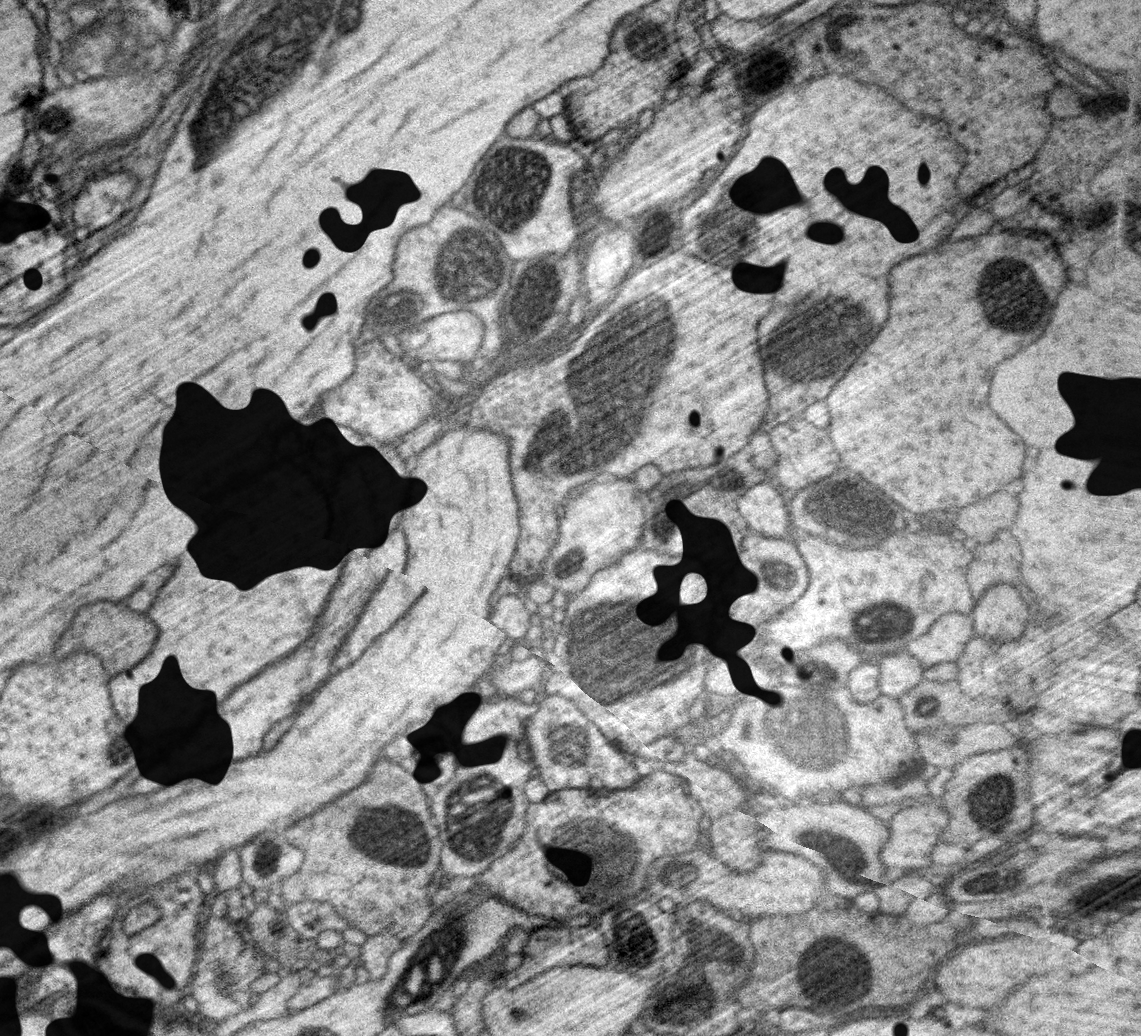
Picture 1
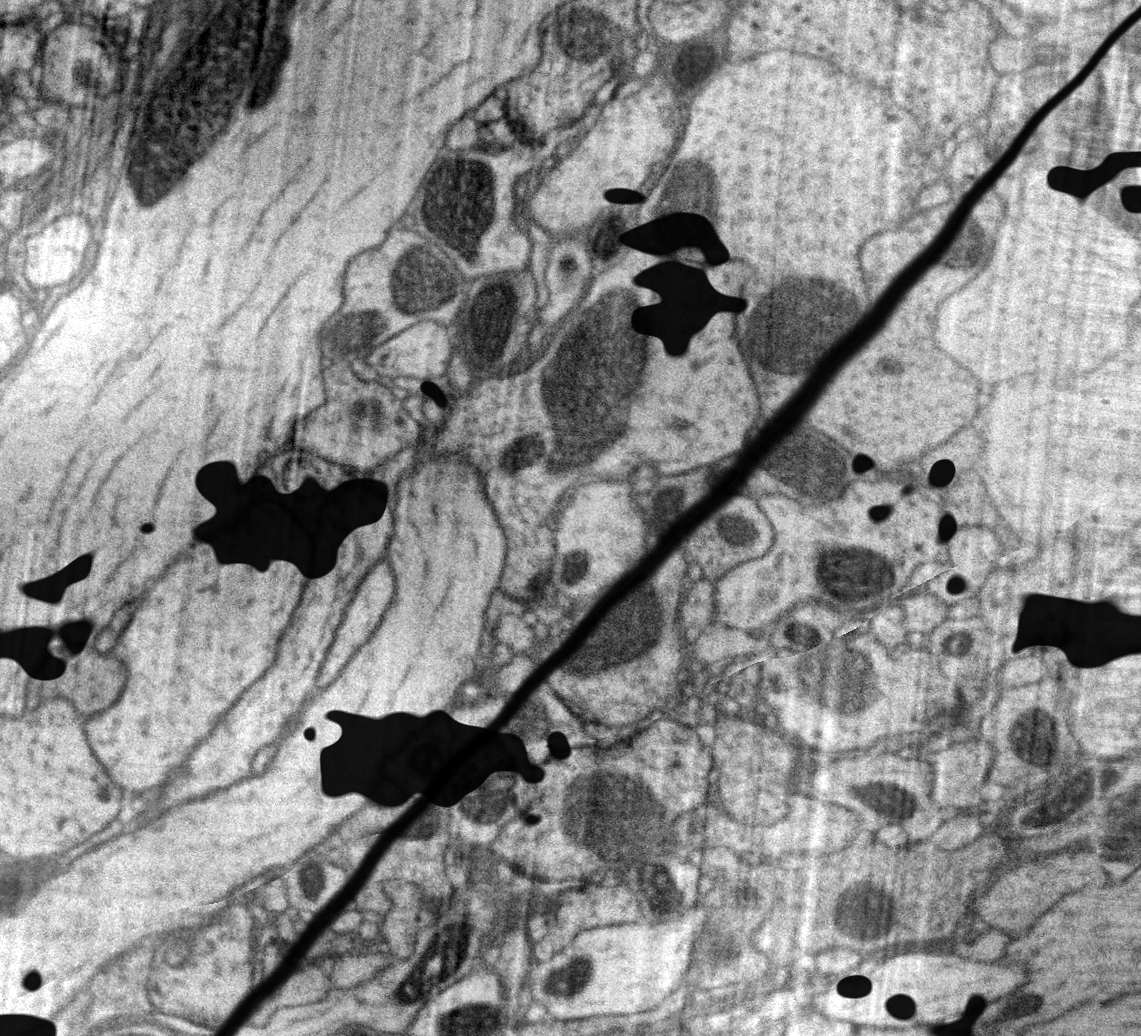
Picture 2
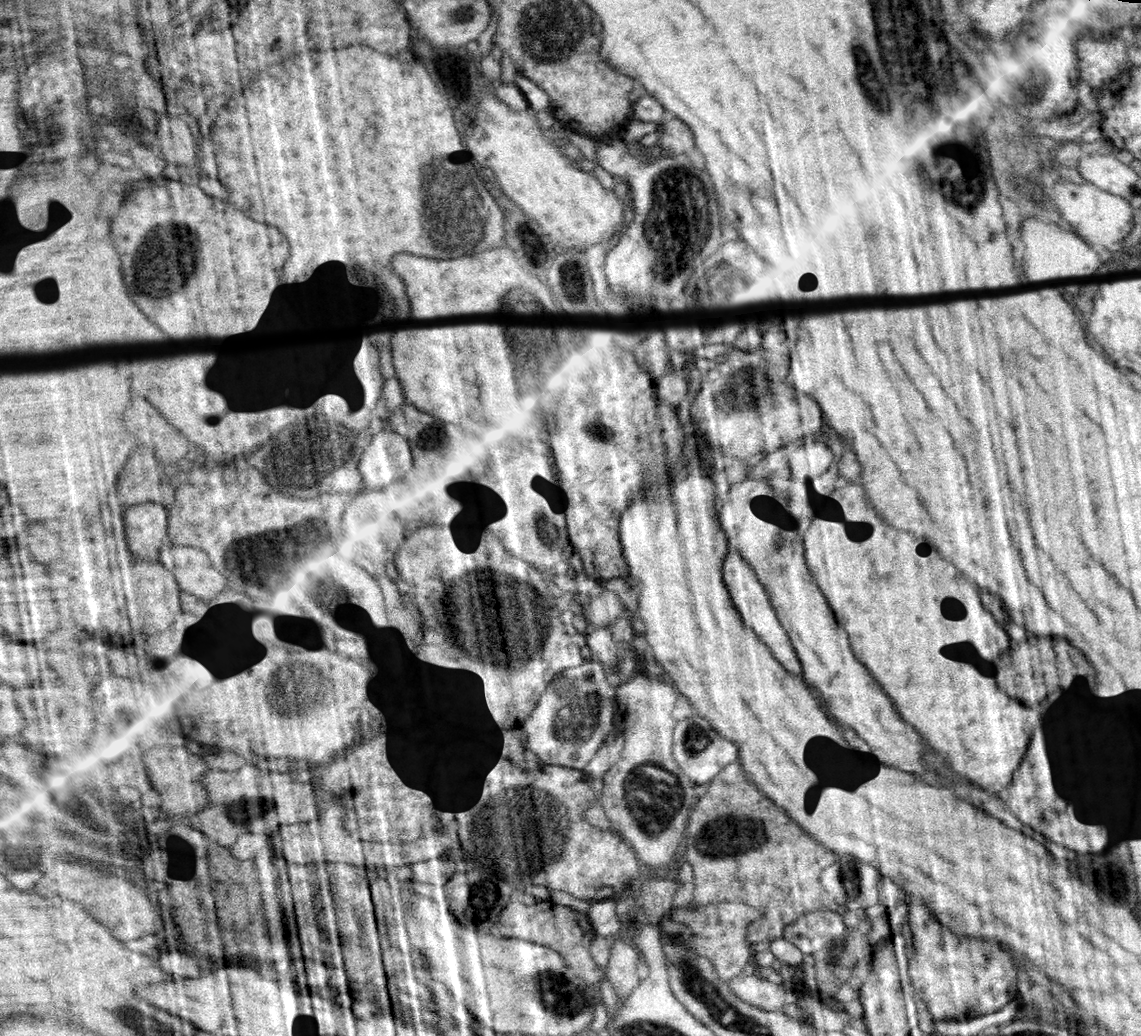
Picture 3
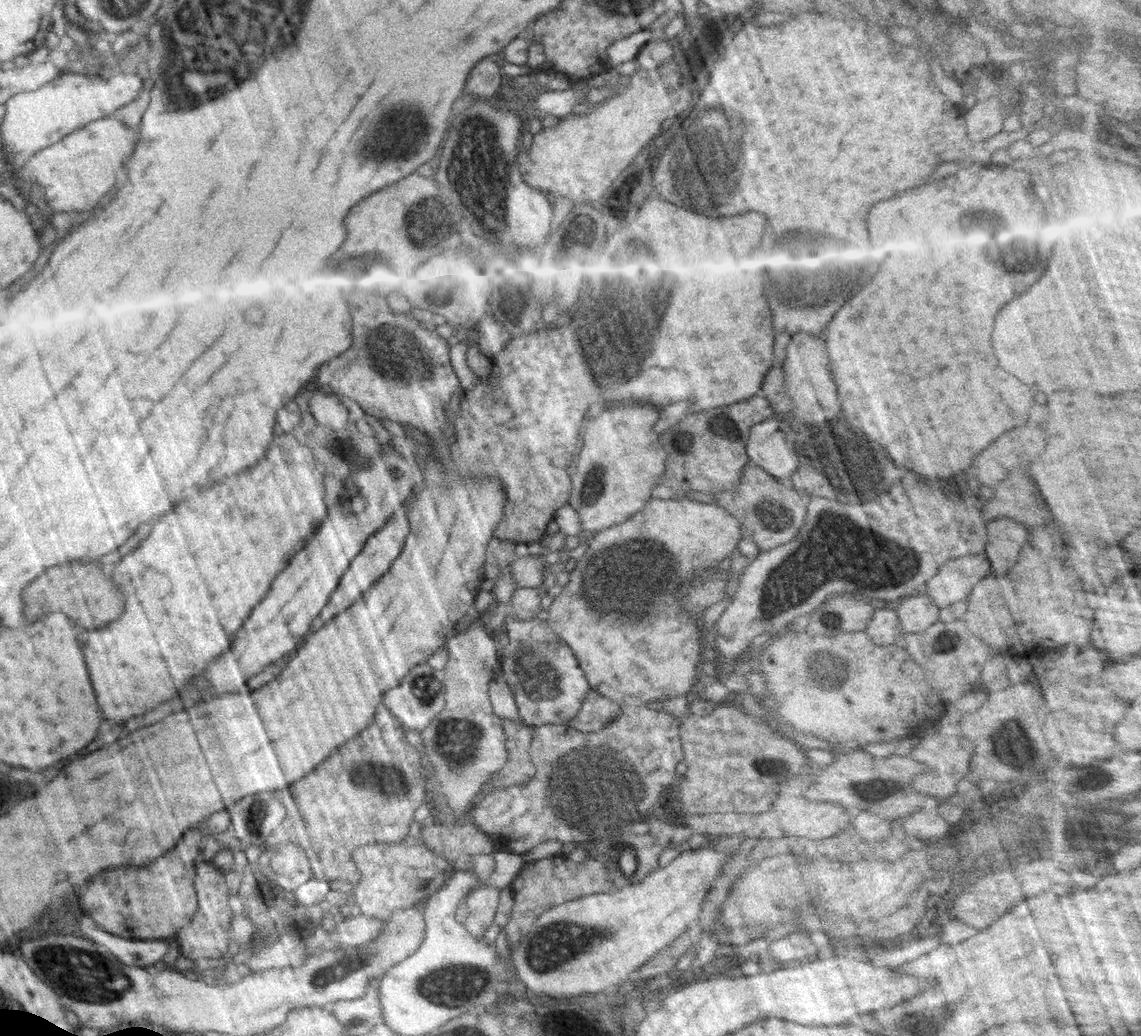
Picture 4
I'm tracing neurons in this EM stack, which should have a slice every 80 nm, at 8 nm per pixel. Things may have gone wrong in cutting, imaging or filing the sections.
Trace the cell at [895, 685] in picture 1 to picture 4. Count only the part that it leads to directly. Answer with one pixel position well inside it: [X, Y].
[917, 614]

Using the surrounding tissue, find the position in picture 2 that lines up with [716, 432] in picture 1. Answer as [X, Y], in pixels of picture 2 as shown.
[704, 433]

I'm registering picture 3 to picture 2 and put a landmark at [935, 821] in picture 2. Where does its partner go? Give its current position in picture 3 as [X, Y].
[210, 833]

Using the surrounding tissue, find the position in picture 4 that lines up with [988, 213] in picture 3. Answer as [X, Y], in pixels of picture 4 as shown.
[152, 121]

